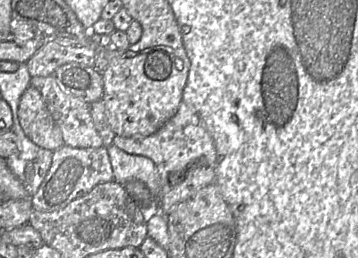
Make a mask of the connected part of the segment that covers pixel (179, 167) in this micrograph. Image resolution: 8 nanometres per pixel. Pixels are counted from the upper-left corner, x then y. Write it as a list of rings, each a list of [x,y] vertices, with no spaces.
[[[183,101],[176,114],[157,132],[147,137],[119,137],[113,140],[113,145],[131,155],[141,155],[153,161],[160,189],[176,183],[170,174],[181,174],[182,178],[191,165],[202,164],[214,167],[217,153],[214,140],[199,116]]]

